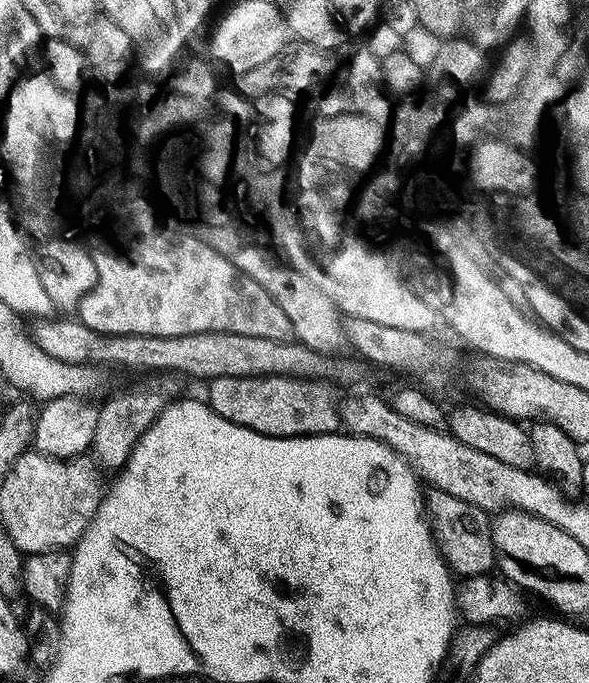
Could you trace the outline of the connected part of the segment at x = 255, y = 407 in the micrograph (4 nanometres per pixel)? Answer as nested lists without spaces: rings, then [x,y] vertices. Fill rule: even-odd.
[[[223,376],[207,381],[206,388],[208,407],[226,418],[226,422],[249,428],[263,436],[331,436],[341,427],[337,397],[332,397],[333,389],[319,380],[299,380],[289,376]]]

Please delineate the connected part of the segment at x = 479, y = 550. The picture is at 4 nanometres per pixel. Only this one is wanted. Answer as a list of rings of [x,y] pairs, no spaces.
[[[429,487],[422,499],[424,519],[428,521],[428,529],[432,532],[436,549],[440,551],[449,571],[460,578],[487,575],[496,564],[489,515],[481,508],[455,498],[454,494],[446,494],[446,490]]]

